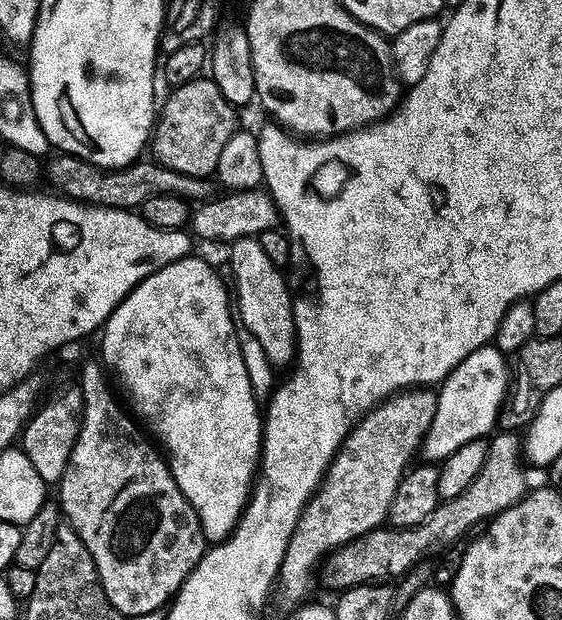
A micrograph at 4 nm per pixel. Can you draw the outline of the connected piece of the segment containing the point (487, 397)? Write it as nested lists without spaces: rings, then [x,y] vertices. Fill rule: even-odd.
[[[487,345],[472,353],[446,378],[437,392],[436,417],[432,429],[426,434],[421,458],[427,464],[440,465],[464,445],[489,438],[497,430],[495,427],[506,403],[506,391],[508,395],[511,387],[512,371],[507,356],[497,347]]]

